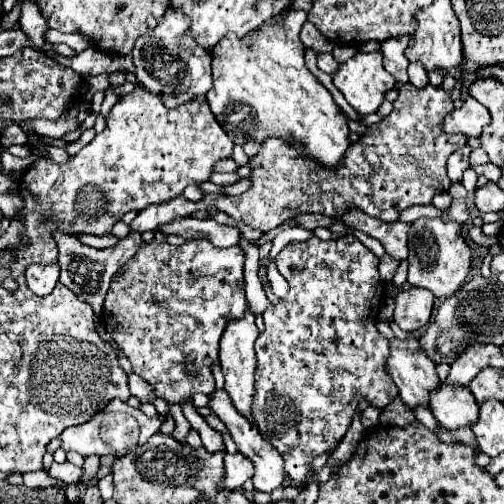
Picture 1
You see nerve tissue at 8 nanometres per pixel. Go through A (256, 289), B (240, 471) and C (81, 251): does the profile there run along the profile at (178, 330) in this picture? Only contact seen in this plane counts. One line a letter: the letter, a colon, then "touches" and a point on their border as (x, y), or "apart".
A: touches (243, 276)
B: apart
C: touches (114, 274)

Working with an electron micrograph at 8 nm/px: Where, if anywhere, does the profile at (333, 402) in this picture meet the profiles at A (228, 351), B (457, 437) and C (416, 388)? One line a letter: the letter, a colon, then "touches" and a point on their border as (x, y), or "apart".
A: touches (254, 379)
B: apart
C: touches (390, 375)

